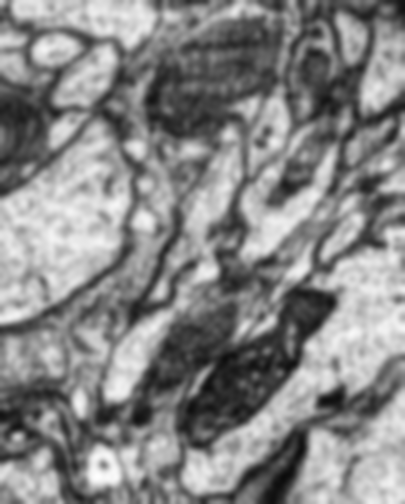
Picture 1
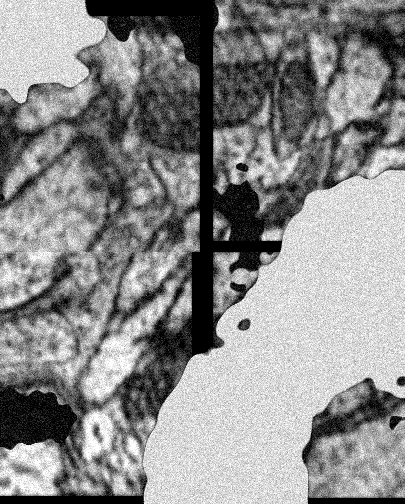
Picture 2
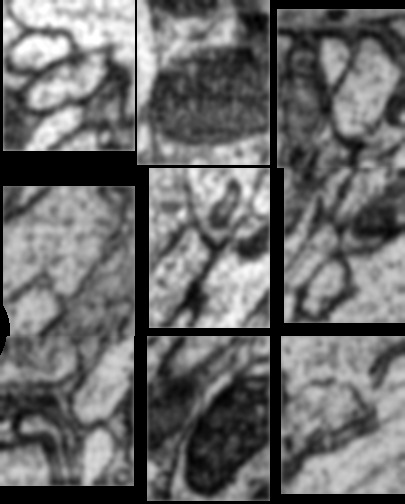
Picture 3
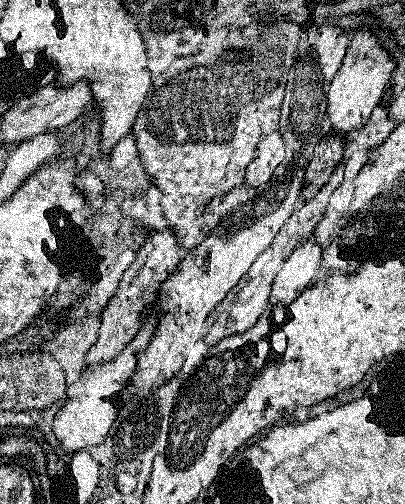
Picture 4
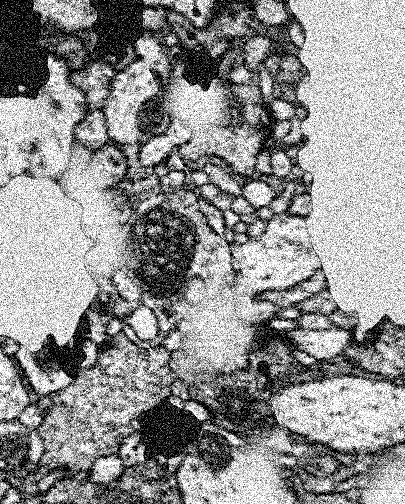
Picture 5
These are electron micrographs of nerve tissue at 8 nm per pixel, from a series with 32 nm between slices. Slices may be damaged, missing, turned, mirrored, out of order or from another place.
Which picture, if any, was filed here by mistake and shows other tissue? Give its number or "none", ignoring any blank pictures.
5

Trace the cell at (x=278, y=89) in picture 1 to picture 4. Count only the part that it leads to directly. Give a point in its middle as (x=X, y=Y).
(x=271, y=150)

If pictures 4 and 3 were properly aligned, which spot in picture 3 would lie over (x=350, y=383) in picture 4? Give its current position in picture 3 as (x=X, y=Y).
(x=368, y=408)

